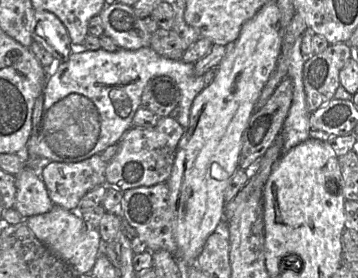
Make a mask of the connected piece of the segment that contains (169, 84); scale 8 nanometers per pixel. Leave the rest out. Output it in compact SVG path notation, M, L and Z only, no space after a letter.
M157 76L146 85L142 94L141 107L159 117L167 117L179 106L180 99L180 88L174 79L168 76Z

